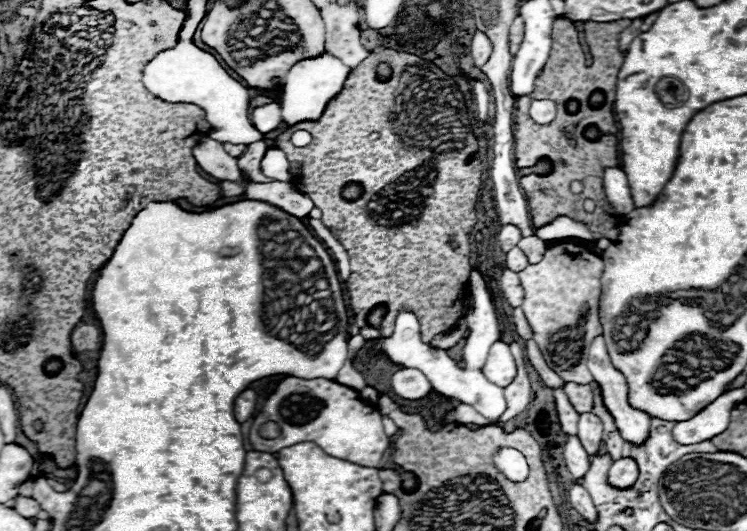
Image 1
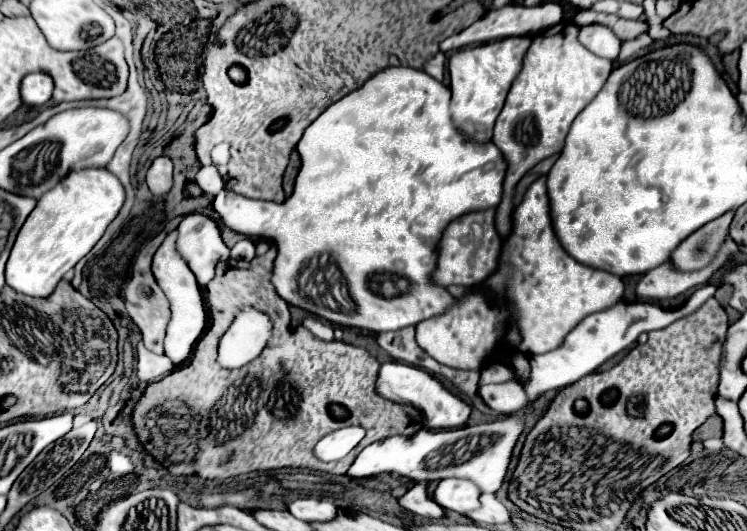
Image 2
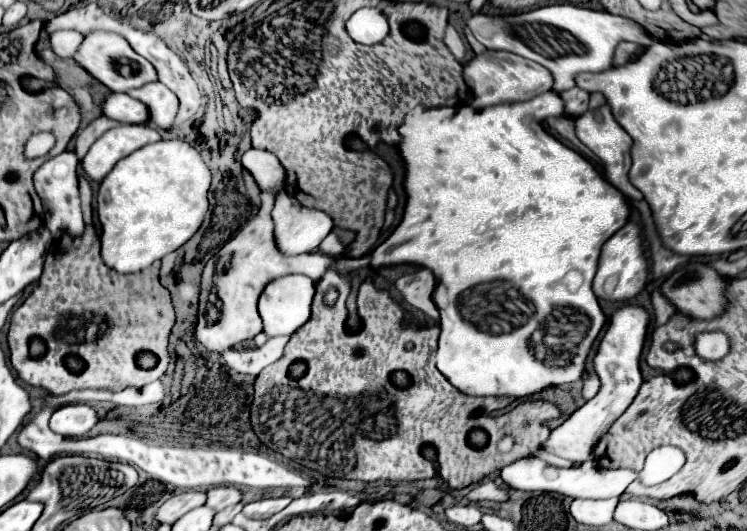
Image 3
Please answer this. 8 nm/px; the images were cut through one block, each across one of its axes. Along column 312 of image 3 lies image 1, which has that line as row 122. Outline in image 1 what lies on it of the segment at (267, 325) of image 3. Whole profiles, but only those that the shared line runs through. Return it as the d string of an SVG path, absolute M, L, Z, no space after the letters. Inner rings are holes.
M328 50L322 56L316 58L304 58L296 62L288 74L286 82L282 86L282 124L280 130L286 126L292 126L302 120L318 120L324 112L324 106L328 100L332 100L344 86L344 80L348 76L350 68L336 56L332 56Z

